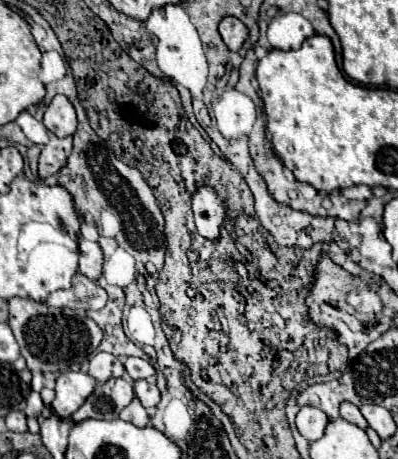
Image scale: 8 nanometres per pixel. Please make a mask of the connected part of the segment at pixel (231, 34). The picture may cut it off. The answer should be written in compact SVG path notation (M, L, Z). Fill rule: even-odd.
M225 16L219 24L219 34L225 42L225 46L231 50L231 52L239 52L241 46L245 44L247 40L247 28L241 20L233 18L233 16Z

